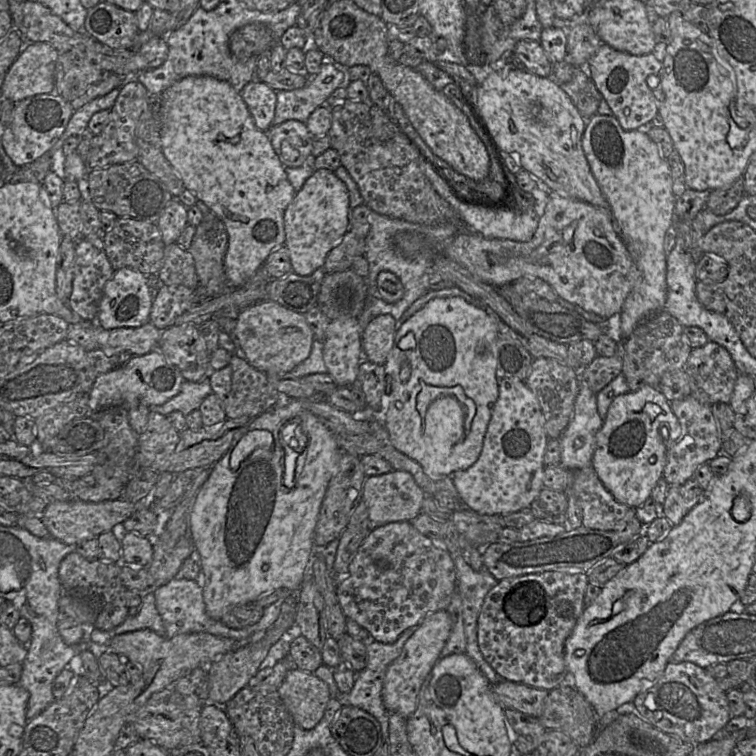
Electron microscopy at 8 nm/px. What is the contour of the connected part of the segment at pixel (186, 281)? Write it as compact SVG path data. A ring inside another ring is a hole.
M177 243L165 245L159 279L165 285L183 285L194 290L200 285L192 255Z

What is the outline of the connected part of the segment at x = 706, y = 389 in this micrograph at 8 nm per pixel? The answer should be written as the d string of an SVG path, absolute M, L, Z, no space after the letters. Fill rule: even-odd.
M713 342L691 348L685 364L691 395L700 403L729 403L738 371L728 350Z

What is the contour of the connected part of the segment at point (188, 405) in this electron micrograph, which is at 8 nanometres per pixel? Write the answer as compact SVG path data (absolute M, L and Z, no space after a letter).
M209 377L203 378L199 382L184 380L177 395L169 399L162 405L150 406L149 411L160 413L164 416L173 411L179 411L184 416L195 409L199 409L202 401L213 393Z

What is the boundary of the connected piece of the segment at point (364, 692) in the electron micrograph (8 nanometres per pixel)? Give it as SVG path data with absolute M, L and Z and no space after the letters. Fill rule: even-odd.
M413 626L405 629L398 639L391 644L384 644L373 640L369 634L369 643L367 644L367 662L366 666L359 672L355 672L354 686L349 693L339 691L334 678L333 669L321 664L315 671L314 675L328 685L331 698L335 698L344 706L357 707L372 715L380 724L382 744L388 743L388 726L389 712L384 706L382 699L382 690L385 674L388 666L400 655L402 648L407 639L413 634L418 626Z

